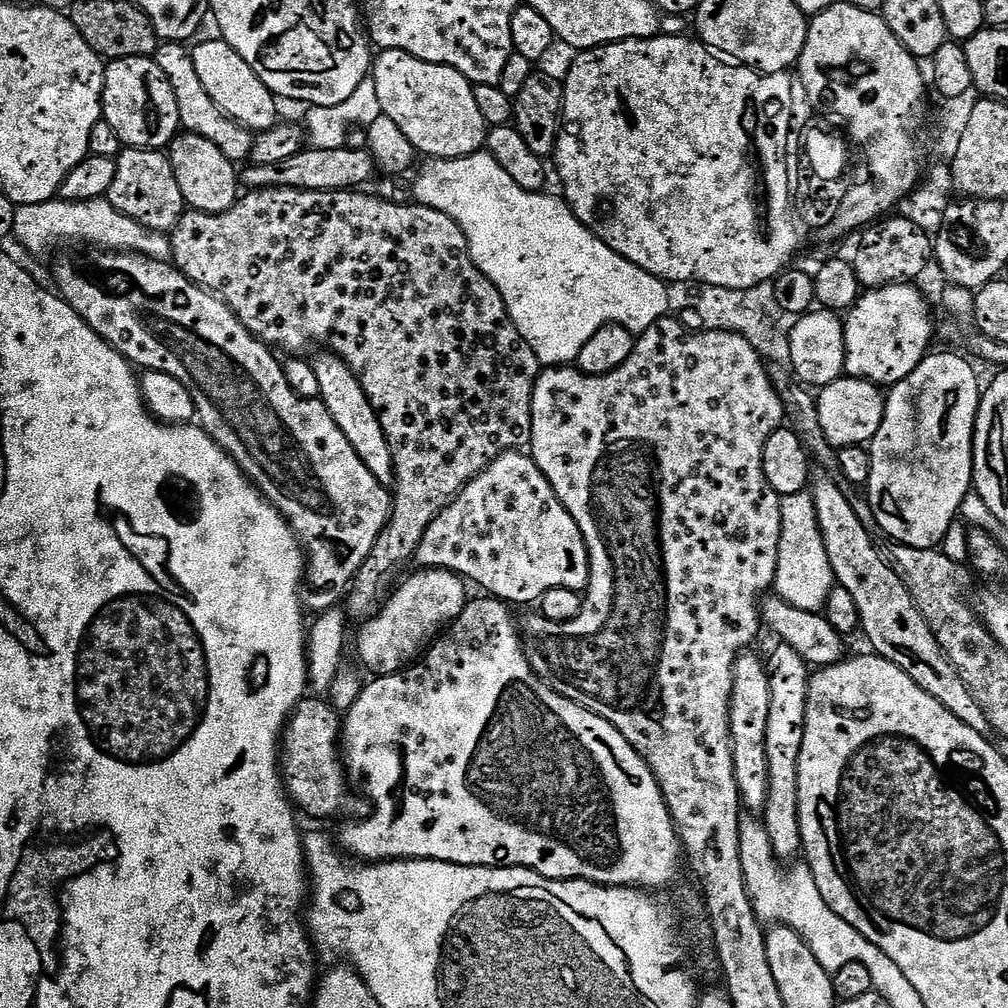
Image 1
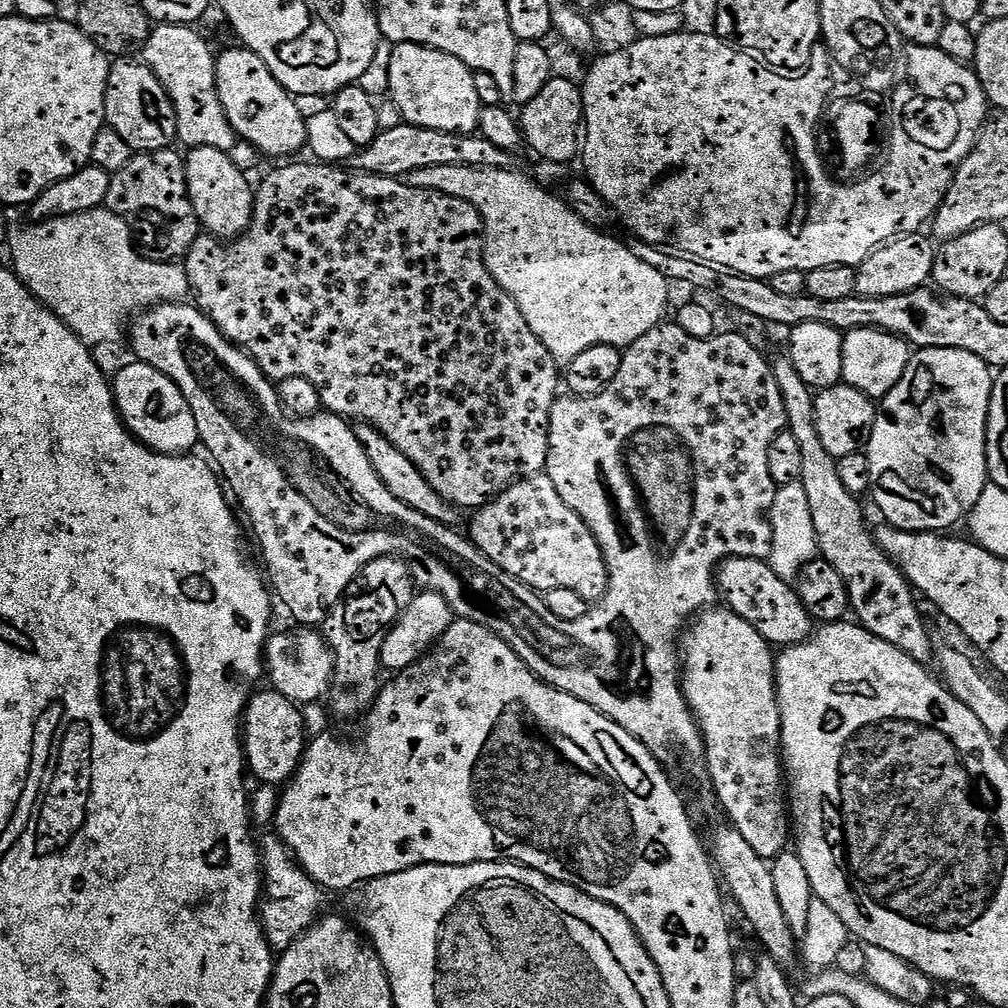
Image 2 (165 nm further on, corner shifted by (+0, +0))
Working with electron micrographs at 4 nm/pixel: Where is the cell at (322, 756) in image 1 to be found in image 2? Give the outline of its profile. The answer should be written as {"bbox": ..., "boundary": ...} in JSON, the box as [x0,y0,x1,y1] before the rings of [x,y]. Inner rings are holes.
{"bbox":[242,689,308,786],"boundary":[[[276,689],[253,691],[242,721],[244,759],[249,773],[252,772],[264,784],[284,786],[296,775],[308,745],[303,711]]]}

